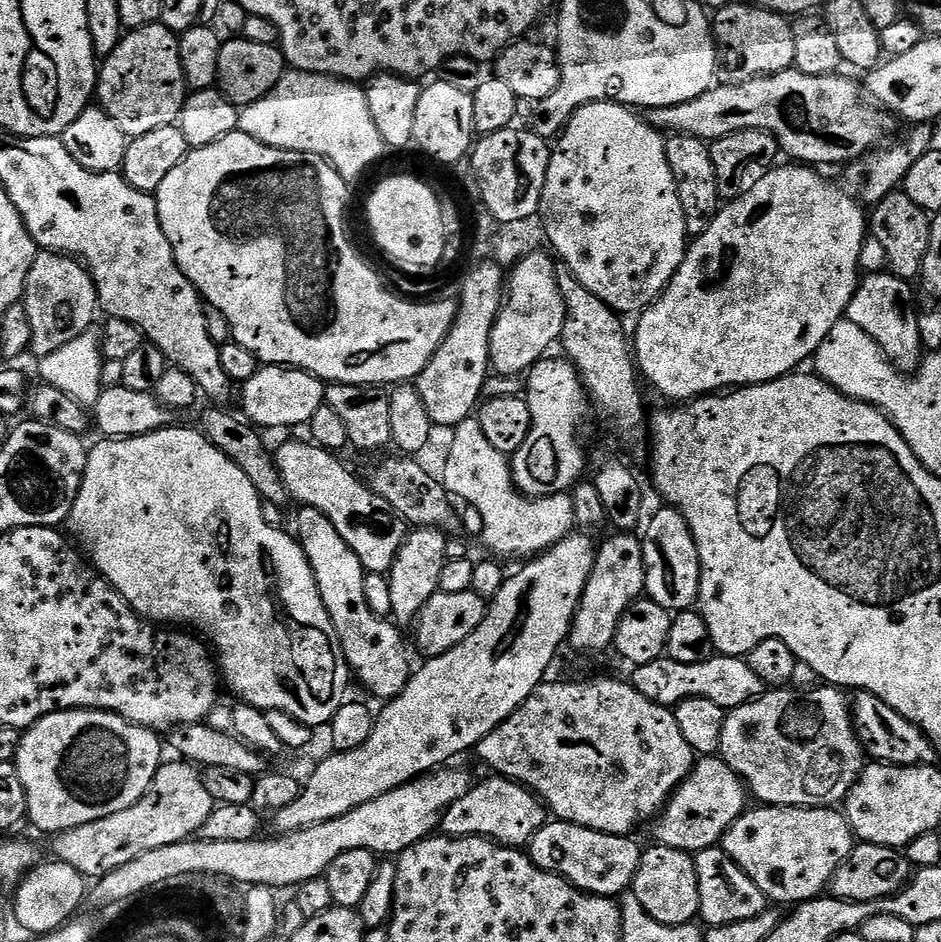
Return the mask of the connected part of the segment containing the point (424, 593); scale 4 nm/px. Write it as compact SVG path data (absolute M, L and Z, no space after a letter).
M417 528L405 535L402 546L387 573L392 607L391 619L397 625L411 625L419 616L422 606L426 606L432 595L440 591L440 579L446 563L444 551L448 541L449 537L439 528Z

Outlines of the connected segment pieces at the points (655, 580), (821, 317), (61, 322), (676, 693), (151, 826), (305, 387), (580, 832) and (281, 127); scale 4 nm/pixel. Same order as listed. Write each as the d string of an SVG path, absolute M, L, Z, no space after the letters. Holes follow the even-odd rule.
M660 506L649 520L647 517L643 532L646 570L644 591L647 599L658 602L658 606L673 614L689 611L700 599L700 559L694 534L690 534L686 518L682 518L678 508ZM647 524L648 529L646 529Z
M792 166L796 168L773 167L772 171L744 196L725 203L716 213L714 222L701 236L689 243L682 266L674 278L664 288L664 293L639 313L634 332L634 363L642 377L643 383L653 388L664 402L691 402L701 396L719 393L721 390L746 388L749 384L765 384L777 380L780 376L795 373L803 360L811 361L816 355L818 346L834 330L838 321L845 319L848 307L856 293L856 286L862 279L860 255L866 239L866 212L855 196L849 194L839 183L831 184L824 176L819 176L812 166Z
M47 250L37 251L30 266L22 303L30 318L30 352L36 358L54 354L54 350L66 346L66 342L89 331L93 327L92 319L98 313L96 283L92 281L92 275L87 268L73 257Z
M714 654L706 662L674 662L661 658L654 662L635 665L631 669L630 682L650 702L661 704L663 708L675 709L677 704L690 698L706 698L718 707L731 710L749 704L764 695L766 686L754 670L750 670L747 659L738 656L721 656Z
M179 758L161 763L160 769L154 774L154 782L126 810L118 810L118 814L110 814L110 818L98 818L98 822L86 822L86 826L71 828L59 833L52 844L52 852L57 861L62 864L74 866L85 878L99 878L118 870L118 866L126 866L126 862L134 862L141 854L149 850L158 850L161 846L170 846L183 840L193 839L199 833L206 818L210 818L214 807L214 801L210 790L206 790L204 778L199 767L193 766Z
M279 364L257 367L256 373L243 381L240 392L240 408L243 419L257 429L296 428L307 426L314 413L326 402L326 384L317 376L311 376L300 368Z
M553 819L534 833L526 845L526 854L539 868L558 873L581 892L616 898L631 889L638 874L642 848L632 839L631 835L615 836L572 824L569 820Z
M285 71L282 79L265 96L258 98L258 102L243 105L239 114L239 131L250 134L250 138L287 152L305 152L320 156L340 173L343 180L349 182L355 182L371 164L378 163L380 155L386 152L382 134L378 134L378 126L374 126L374 118L370 118L370 106L366 106L364 88L359 83L338 80L335 76Z

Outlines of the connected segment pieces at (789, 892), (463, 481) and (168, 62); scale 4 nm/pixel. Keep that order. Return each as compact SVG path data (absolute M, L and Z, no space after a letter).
M754 808L745 811L725 834L722 847L726 855L747 874L754 886L758 886L758 890L762 890L769 901L776 903L777 900L780 904L795 906L817 899L831 885L836 871L844 865L846 858L850 858L854 847L852 827L843 811L836 808Z
M479 419L463 420L461 424L451 429L450 436L452 441L448 444L448 457L444 460L443 487L457 501L465 500L463 503L467 507L482 514L484 527L482 543L490 551L497 552L492 554L497 557L532 558L547 552L560 540L573 535L576 520L571 495L529 498L521 494L512 481L512 465L509 457L494 450L494 446L486 442L486 434L482 434Z
M157 22L131 29L121 39L120 45L103 57L94 96L99 107L118 122L125 136L131 138L176 124L189 92L184 80L177 33Z

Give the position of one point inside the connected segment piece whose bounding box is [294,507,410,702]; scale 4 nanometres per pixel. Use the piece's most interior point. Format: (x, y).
(376, 654)

